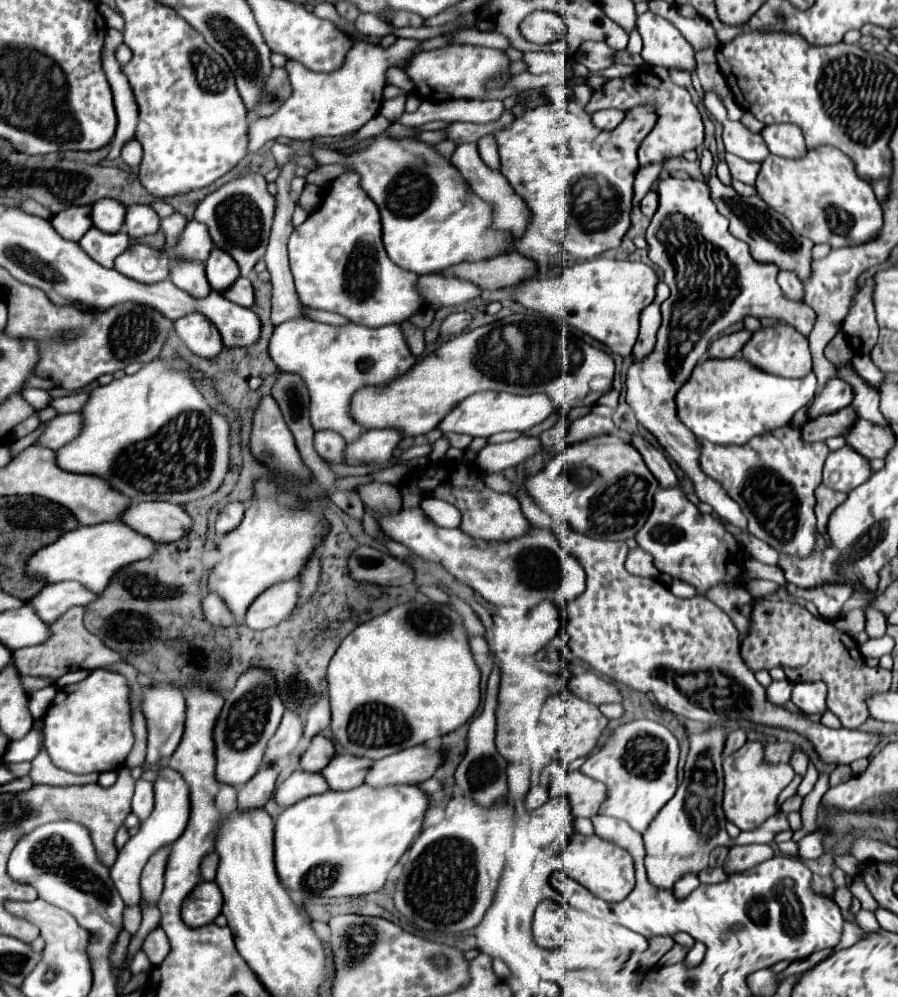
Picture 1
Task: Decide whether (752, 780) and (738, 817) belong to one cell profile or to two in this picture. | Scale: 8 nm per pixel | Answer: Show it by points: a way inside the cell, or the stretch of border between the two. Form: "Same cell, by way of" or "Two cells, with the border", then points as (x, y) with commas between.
Same cell, by way of (748, 797)

